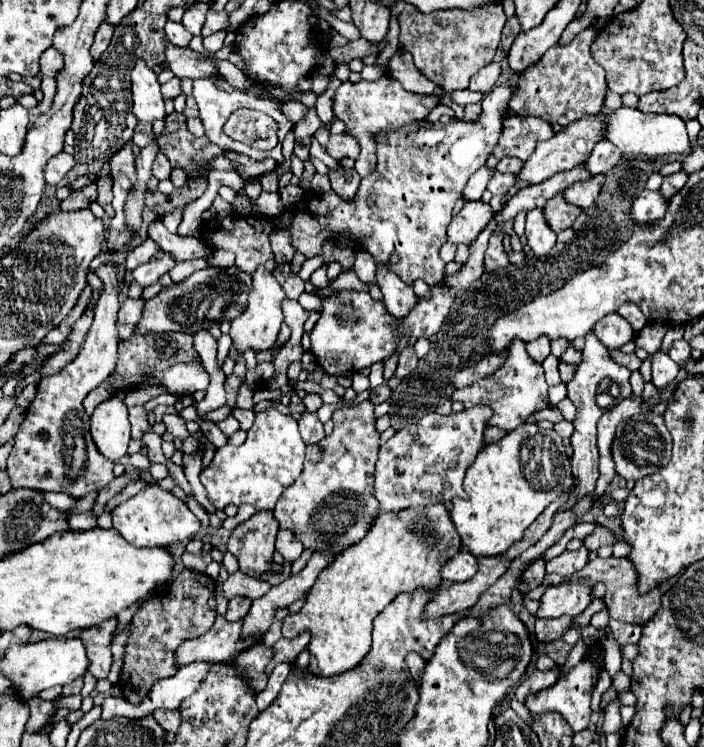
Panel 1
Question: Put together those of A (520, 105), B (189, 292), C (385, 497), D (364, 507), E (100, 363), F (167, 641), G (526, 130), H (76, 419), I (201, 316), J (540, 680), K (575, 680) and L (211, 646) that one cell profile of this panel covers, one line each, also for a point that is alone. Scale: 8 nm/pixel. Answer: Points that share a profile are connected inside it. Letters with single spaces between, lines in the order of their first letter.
A
B I
C
D
E H
F
G
J
K
L

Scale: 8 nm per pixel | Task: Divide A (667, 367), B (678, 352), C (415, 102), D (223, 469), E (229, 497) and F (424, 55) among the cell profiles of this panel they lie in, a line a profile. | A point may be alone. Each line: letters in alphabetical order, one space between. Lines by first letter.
A
B
C
D E
F

